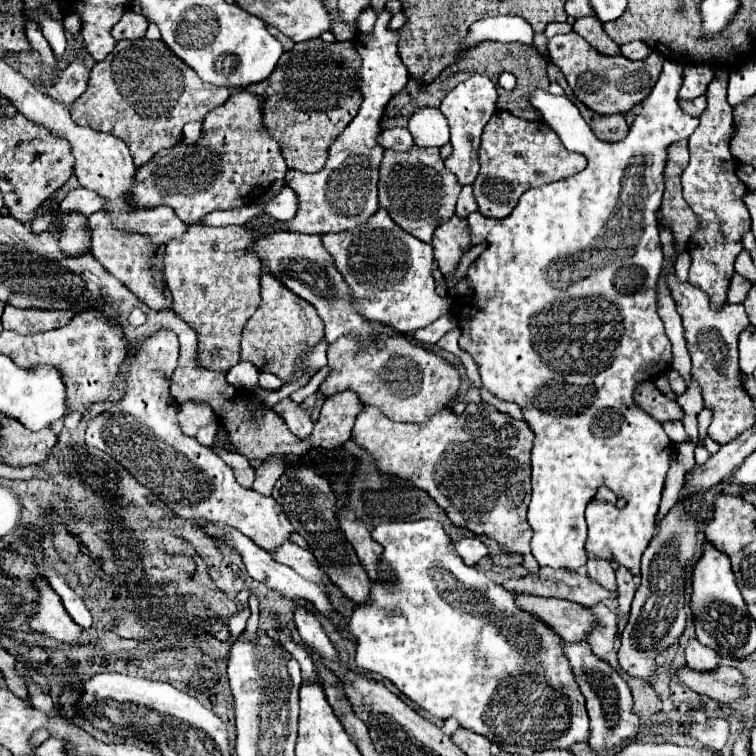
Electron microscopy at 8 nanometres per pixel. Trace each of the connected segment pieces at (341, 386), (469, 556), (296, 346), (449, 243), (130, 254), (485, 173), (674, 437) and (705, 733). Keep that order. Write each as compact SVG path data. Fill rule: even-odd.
M374 322L374 336L370 340L364 340L356 334L346 334L340 336L334 344L330 344L328 348L328 376L326 380L320 384L320 392L328 398L334 396L338 392L350 390L358 396L358 400L362 400L364 406L376 406L384 412L384 416L388 416L390 420L396 422L428 422L430 416L434 416L440 408L448 406L450 398L458 392L460 388L460 374L458 370L446 362L440 354L420 346L420 344L412 344L416 340L412 340L410 334L398 334L394 332L394 328L388 328L388 324L380 324Z
M478 536L472 538L462 538L460 542L454 542L456 552L462 556L462 560L470 566L474 566L480 558L488 556L488 548L482 544L482 540Z
M262 274L260 282L262 302L242 330L240 360L248 360L256 364L256 368L260 368L262 372L272 372L280 380L288 382L298 364L296 356L300 356L300 352L312 348L324 338L324 324L314 306L298 296L292 296L292 292L284 284L280 284L278 278Z
M452 216L448 222L440 224L434 230L432 246L434 246L434 258L442 274L452 274L460 262L460 256L468 250L470 234L468 224L464 218Z
M98 210L88 218L88 228L90 228L90 238L92 238L92 254L94 258L112 274L116 276L122 284L126 284L128 290L132 290L136 296L140 296L140 300L154 308L154 310L162 310L162 308L172 308L170 296L164 294L160 288L156 288L154 274L162 272L162 262L158 256L154 256L152 246L148 244L148 236L140 236L140 234L126 234L120 232L116 228L112 228L110 218Z
M502 110L494 112L490 122L486 124L478 156L480 174L472 184L474 198L478 202L480 214L490 218L508 218L526 190L568 178L572 174L578 174L586 166L586 158L582 154L566 150L558 134L542 120L522 120Z
M668 420L668 422L664 422L662 424L662 428L664 428L664 432L668 434L668 438L674 442L674 444L678 444L678 442L684 442L686 438L688 438L688 434L684 432L684 426L682 426L682 422L678 420Z
M708 718L704 724L690 722L688 734L700 744L718 752L728 740L728 722L724 718Z

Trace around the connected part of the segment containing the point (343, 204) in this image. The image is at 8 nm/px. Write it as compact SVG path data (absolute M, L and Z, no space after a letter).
M384 10L382 14L378 14L378 20L374 24L374 30L370 34L356 34L352 42L354 48L358 50L358 54L362 56L362 68L360 68L360 76L362 76L362 108L356 114L356 118L344 128L344 132L340 132L338 140L332 142L332 146L328 148L328 160L324 164L324 168L316 174L300 174L298 170L288 170L286 172L286 184L296 192L298 200L300 200L300 208L296 212L296 216L292 220L284 222L282 230L288 232L300 232L300 234L328 234L328 232L344 232L350 230L358 224L364 224L364 220L368 220L368 216L372 216L378 210L378 168L380 168L380 160L384 154L384 148L380 148L376 144L376 136L380 134L380 118L382 112L388 104L388 100L398 94L406 82L408 82L408 72L406 66L402 64L398 52L396 52L396 40L398 40L398 30L390 30L388 22L390 22L392 14L388 10Z

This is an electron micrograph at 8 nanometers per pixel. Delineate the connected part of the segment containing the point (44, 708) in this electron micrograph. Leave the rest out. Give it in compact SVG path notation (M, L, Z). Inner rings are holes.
M24 678L24 682L26 682L26 686L28 686L32 704L34 704L40 712L44 712L46 716L52 716L52 712L56 712L56 710L54 710L54 702L52 702L52 698L50 698L48 694L42 694L42 692L40 692L36 686L32 686L26 678Z

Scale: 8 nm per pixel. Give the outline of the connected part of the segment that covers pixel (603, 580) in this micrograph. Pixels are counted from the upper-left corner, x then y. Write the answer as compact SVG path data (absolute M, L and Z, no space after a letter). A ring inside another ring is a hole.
M590 558L586 568L588 568L588 576L592 580L598 580L600 586L604 586L608 590L616 590L616 576L614 576L614 570L612 570L610 562L598 560L598 558Z

